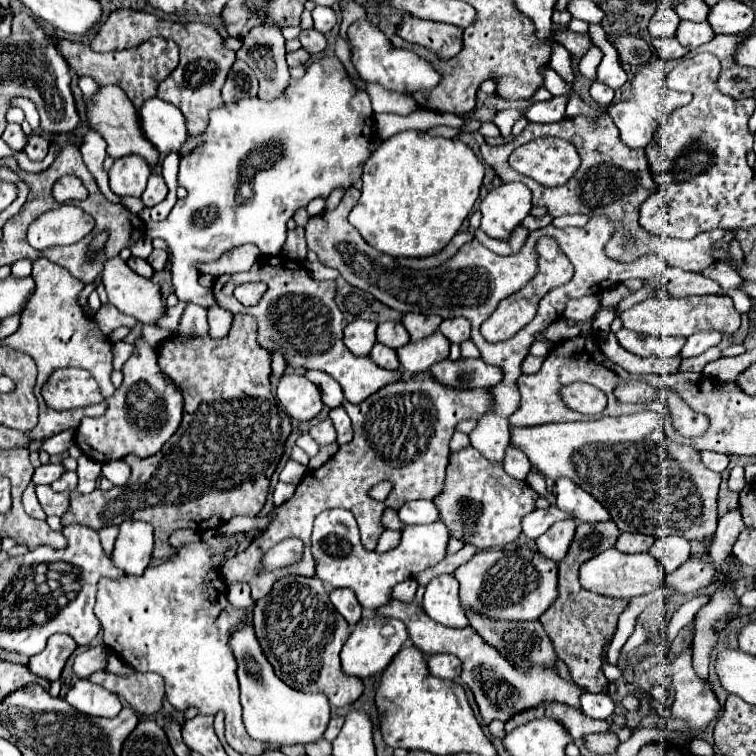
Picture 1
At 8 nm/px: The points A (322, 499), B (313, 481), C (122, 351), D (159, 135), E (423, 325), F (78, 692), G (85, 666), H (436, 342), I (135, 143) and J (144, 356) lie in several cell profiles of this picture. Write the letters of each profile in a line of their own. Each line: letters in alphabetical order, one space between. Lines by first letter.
A B
C
D
E
F
G
H
I
J

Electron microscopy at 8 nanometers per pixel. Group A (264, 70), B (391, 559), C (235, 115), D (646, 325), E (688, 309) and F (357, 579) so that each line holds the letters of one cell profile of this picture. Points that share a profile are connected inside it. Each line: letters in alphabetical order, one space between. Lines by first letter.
A
B F
C
D E

